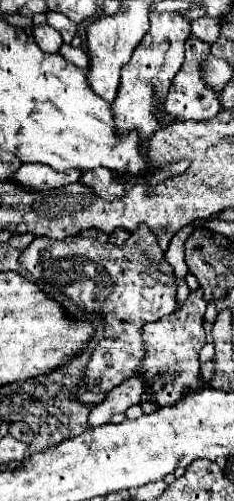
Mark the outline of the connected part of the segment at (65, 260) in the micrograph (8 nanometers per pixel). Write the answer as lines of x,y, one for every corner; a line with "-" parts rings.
140,226
136,232
132,232
130,238
122,246
114,246
110,242
100,244
98,240
86,238
86,236
74,236
74,238
64,238
64,240
38,236
20,254
18,262
26,270
26,274
44,290
60,290
78,308
100,314
104,322
104,338
98,342
98,348
94,348
88,368
84,370
84,376
82,376
82,386
88,392
108,394
114,386
134,376
134,372
140,368
140,362
144,358
144,344
140,336
142,326
146,322
160,320
162,316
172,314
176,308
176,300
174,300
176,282
174,282
172,266
164,260
164,252
158,248
158,242
148,230
148,226

